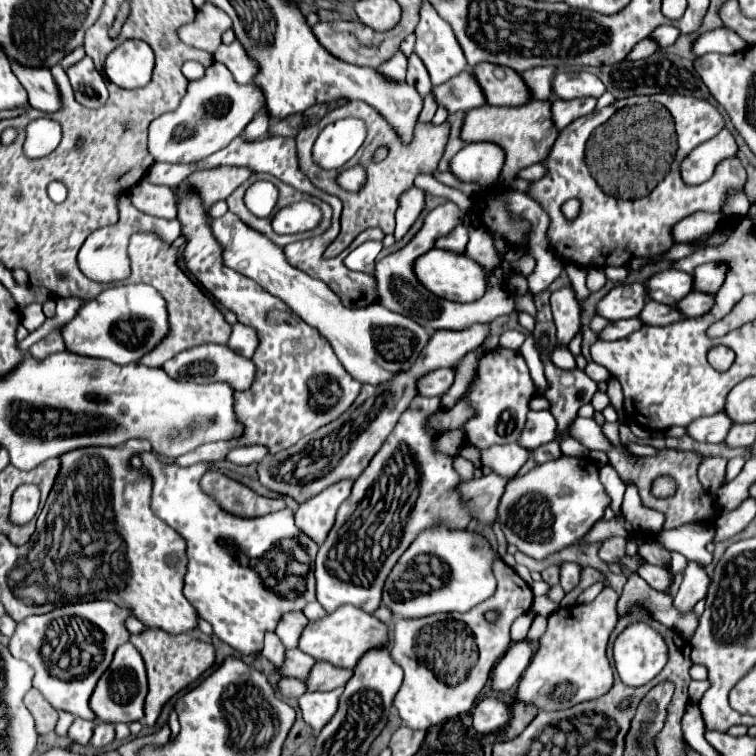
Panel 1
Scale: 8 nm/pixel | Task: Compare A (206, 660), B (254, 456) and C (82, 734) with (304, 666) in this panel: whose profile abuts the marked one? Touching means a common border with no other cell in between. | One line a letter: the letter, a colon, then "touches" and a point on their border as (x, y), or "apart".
A: apart
B: apart
C: apart

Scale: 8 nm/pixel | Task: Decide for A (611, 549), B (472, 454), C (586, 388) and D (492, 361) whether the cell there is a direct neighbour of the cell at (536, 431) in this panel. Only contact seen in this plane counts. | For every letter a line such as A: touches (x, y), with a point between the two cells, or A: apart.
A: apart
B: apart
C: touches (555, 420)
D: touches (524, 426)

